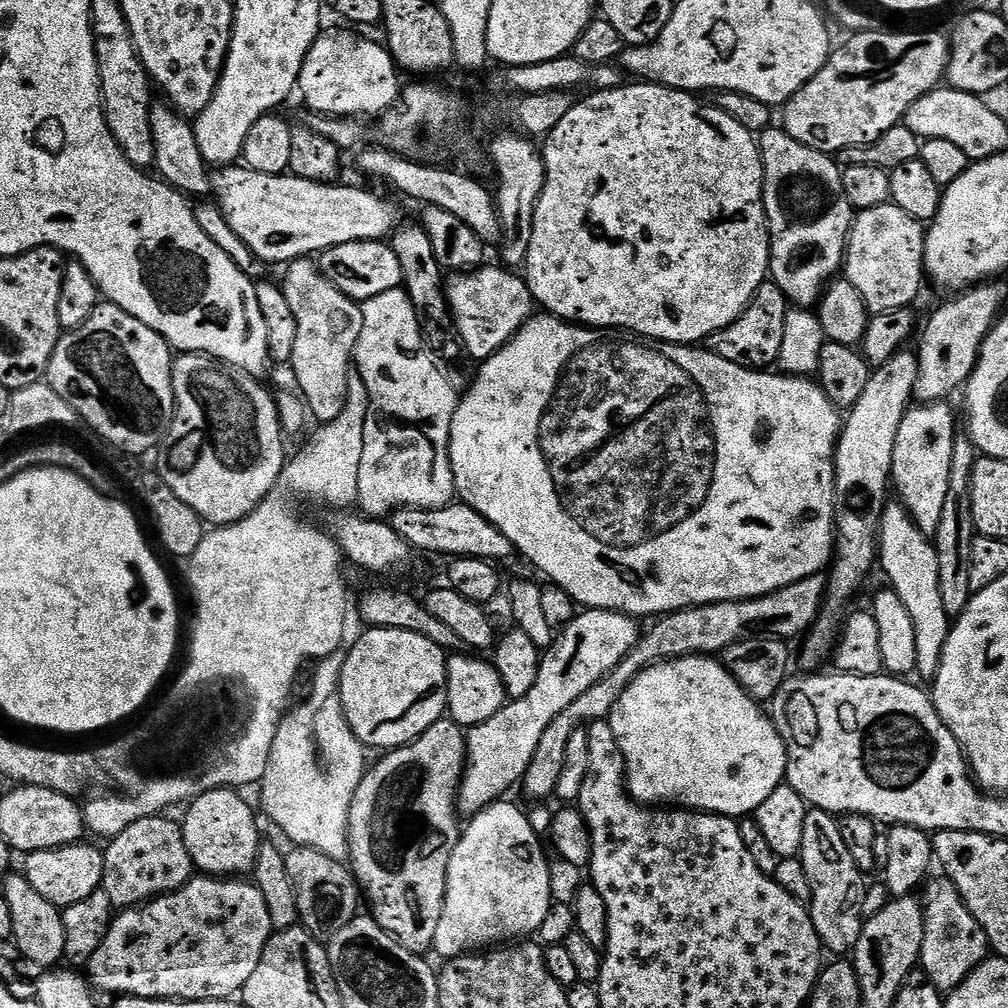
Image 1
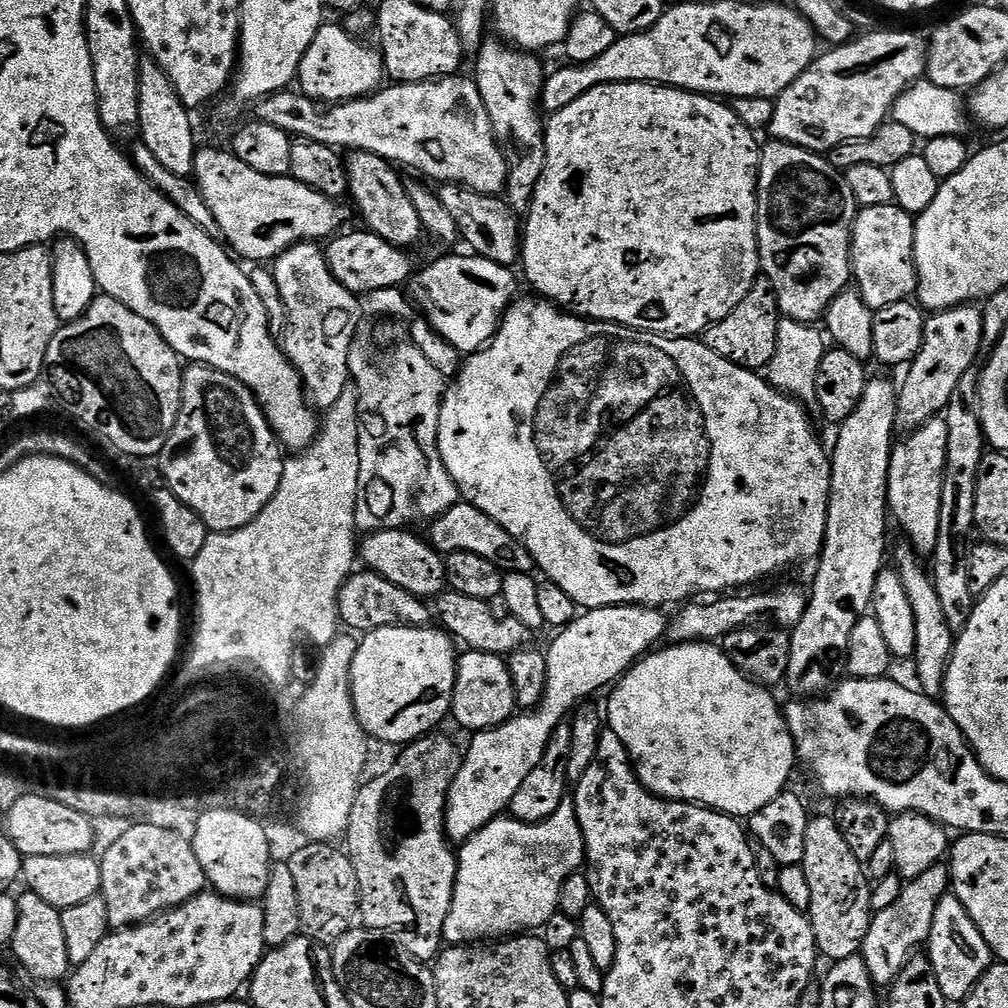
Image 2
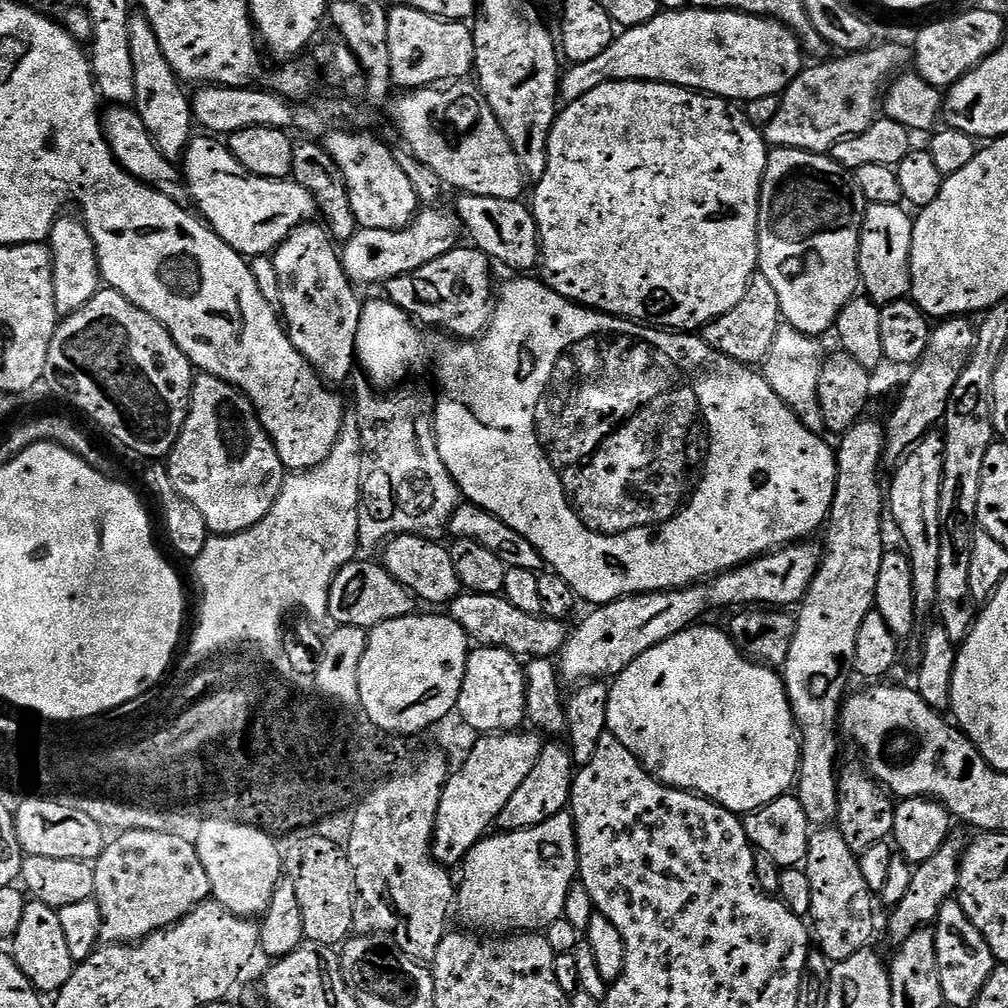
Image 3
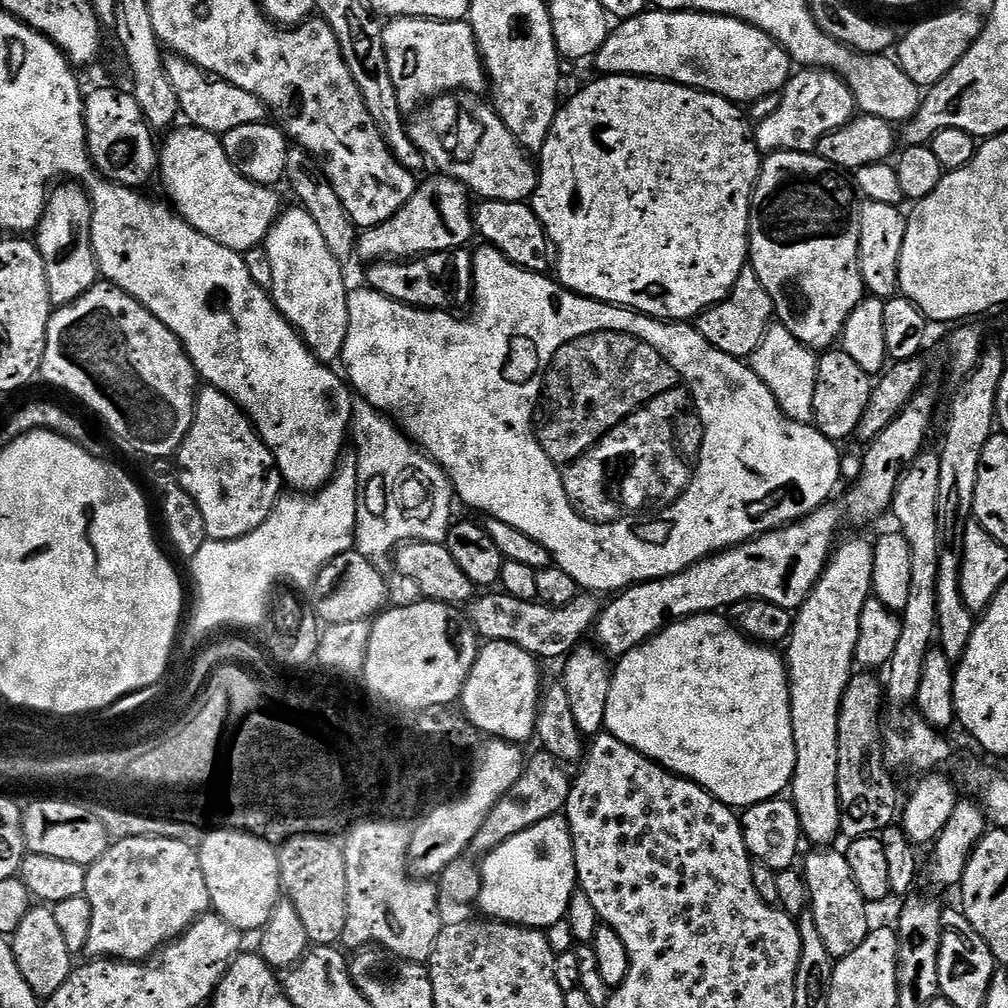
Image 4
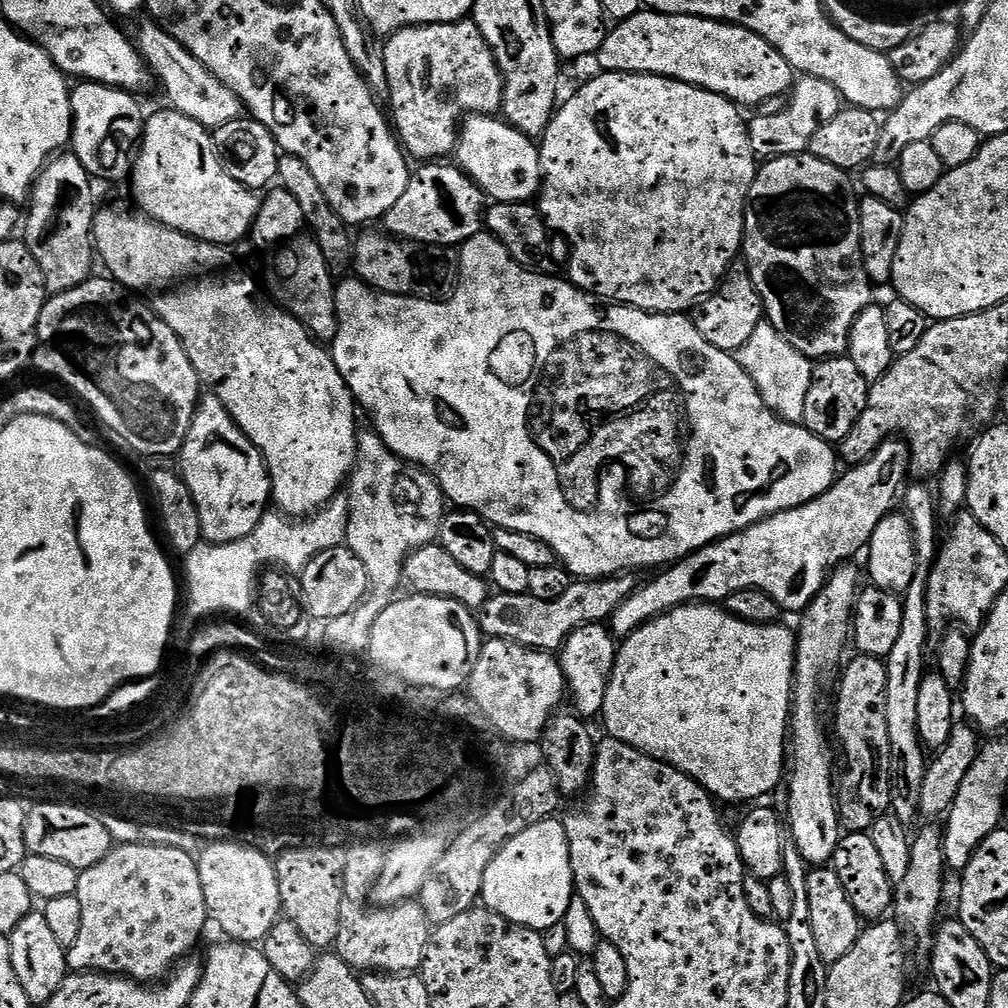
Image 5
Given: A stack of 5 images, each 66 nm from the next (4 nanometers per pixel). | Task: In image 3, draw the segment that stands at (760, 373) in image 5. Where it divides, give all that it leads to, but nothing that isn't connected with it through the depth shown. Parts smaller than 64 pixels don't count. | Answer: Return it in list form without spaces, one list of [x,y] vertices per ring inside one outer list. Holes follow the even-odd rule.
[[[781,323],[780,328],[774,334],[770,350],[762,362],[762,375],[764,381],[770,386],[770,390],[774,390],[774,394],[781,402],[805,422],[812,422],[812,419],[815,421],[818,416],[816,394],[822,367],[820,343],[817,337],[807,336],[794,330],[794,326]]]

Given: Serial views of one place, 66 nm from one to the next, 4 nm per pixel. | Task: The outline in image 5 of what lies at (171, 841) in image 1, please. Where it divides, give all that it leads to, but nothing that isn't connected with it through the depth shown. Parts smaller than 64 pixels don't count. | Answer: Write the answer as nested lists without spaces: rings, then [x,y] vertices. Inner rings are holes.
[[[116,844],[102,862],[83,869],[76,887],[76,897],[82,905],[82,930],[74,946],[66,950],[69,969],[73,973],[119,974],[141,982],[163,981],[191,953],[188,951],[210,924],[196,862],[197,857],[174,846]]]

